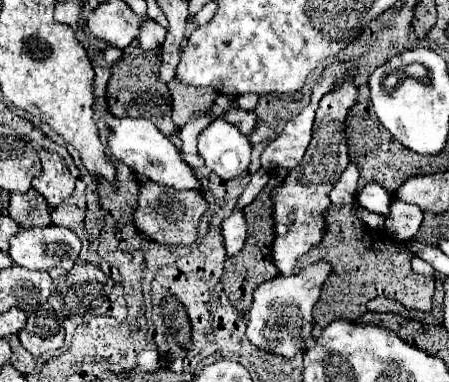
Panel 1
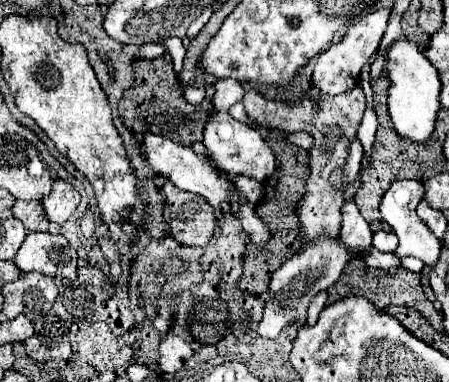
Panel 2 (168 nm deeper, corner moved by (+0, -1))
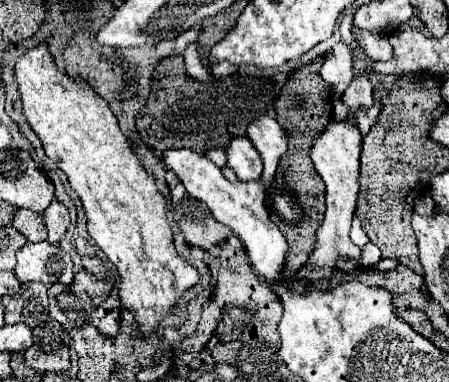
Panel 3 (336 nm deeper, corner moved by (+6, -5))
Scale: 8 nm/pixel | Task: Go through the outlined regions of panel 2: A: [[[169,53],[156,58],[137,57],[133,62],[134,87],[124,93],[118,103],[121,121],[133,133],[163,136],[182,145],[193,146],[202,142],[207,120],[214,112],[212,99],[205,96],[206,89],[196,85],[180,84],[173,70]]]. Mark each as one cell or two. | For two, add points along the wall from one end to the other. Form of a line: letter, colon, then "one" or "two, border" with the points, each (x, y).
A: two, border (183, 85), (181, 87), (183, 96), (193, 104), (198, 105), (205, 96)

